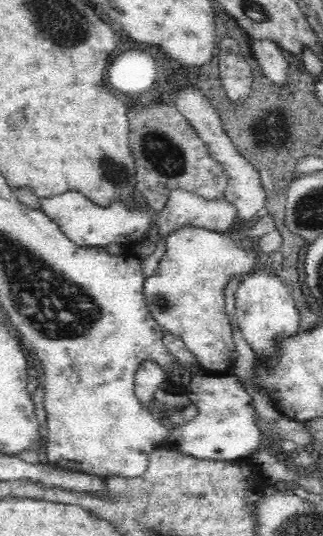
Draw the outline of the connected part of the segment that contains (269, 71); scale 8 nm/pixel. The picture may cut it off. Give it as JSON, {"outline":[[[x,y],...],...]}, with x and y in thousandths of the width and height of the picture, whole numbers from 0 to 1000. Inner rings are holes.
{"outline":[[[777,71],[780,103],[811,127],[814,138],[861,160],[889,157],[898,118],[879,108],[873,91],[842,75]]]}

